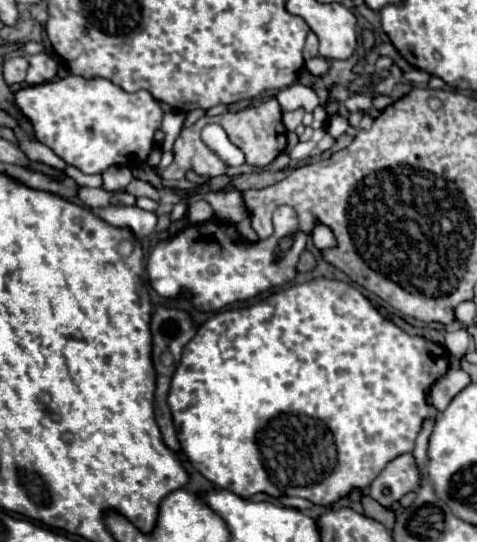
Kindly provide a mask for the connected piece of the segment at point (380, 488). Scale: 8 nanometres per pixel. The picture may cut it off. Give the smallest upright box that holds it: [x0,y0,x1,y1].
[371,454,421,506]

